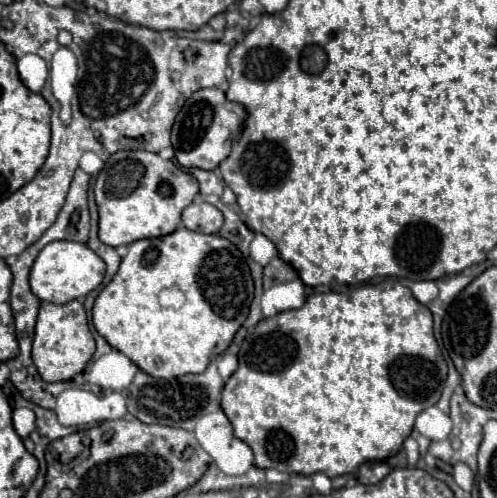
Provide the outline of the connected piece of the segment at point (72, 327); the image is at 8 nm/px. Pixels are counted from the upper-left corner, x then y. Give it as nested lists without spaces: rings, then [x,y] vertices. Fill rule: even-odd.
[[[71,300],[63,306],[41,302],[39,318],[35,326],[35,338],[33,338],[33,362],[45,382],[71,380],[75,374],[83,372],[93,352],[95,352],[95,340],[93,334],[89,332],[87,314],[81,302]]]

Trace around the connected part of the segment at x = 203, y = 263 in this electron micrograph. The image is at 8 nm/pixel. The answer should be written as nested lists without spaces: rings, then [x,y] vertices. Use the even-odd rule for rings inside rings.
[[[177,228],[173,234],[163,236],[163,238],[147,238],[147,240],[137,240],[133,244],[129,244],[129,252],[123,258],[119,272],[115,274],[115,278],[101,290],[101,294],[95,300],[93,306],[93,326],[95,330],[119,352],[123,352],[133,364],[137,364],[143,372],[155,376],[155,378],[175,378],[175,376],[183,376],[183,374],[199,374],[207,368],[209,360],[219,356],[221,352],[227,350],[227,346],[233,342],[235,332],[241,328],[241,324],[247,320],[249,314],[249,306],[253,300],[253,278],[249,272],[249,266],[243,258],[243,254],[227,240],[221,238],[217,234],[201,234],[201,232],[193,232],[187,228]]]

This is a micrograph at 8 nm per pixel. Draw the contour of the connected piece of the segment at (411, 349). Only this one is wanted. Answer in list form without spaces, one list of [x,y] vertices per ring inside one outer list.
[[[385,280],[381,284],[362,285],[361,288],[355,288],[351,292],[313,294],[307,298],[307,302],[301,308],[287,310],[273,318],[261,320],[255,328],[255,336],[245,340],[239,350],[239,368],[229,378],[227,388],[223,388],[221,408],[223,412],[227,412],[227,418],[233,424],[235,436],[251,446],[255,454],[255,466],[275,468],[279,472],[305,474],[305,476],[323,472],[329,478],[333,478],[341,474],[353,474],[365,462],[375,462],[375,460],[385,460],[389,456],[395,456],[401,450],[405,438],[411,434],[417,414],[439,402],[445,378],[447,378],[447,362],[443,360],[439,344],[435,346],[431,310],[419,304],[413,292],[403,284],[399,284],[397,280]]]

